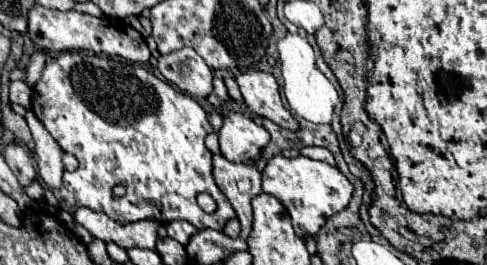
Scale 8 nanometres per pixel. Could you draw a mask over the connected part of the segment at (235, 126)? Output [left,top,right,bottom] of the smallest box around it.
[219,111,269,163]

